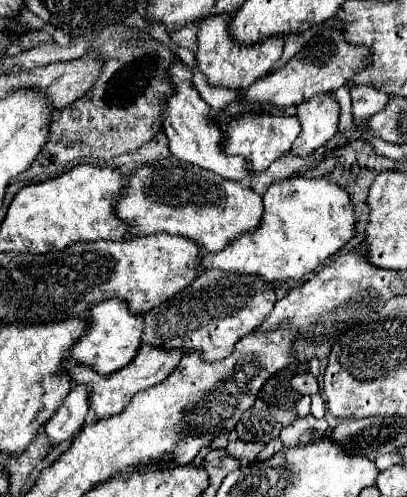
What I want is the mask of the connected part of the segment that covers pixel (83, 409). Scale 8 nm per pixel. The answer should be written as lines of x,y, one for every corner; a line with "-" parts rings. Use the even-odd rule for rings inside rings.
73,385
63,405
55,411
55,415
49,417
45,431
53,445
65,439
71,439
73,433
77,433
83,427
85,417
89,413
89,393
87,391
89,391
87,385

